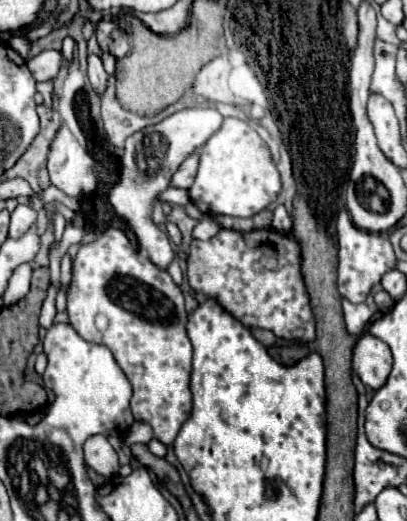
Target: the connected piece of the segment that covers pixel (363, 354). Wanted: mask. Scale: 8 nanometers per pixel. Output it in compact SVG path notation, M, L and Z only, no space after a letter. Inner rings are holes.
M363 333L353 349L353 371L359 375L363 385L381 389L391 373L391 349L371 333Z

